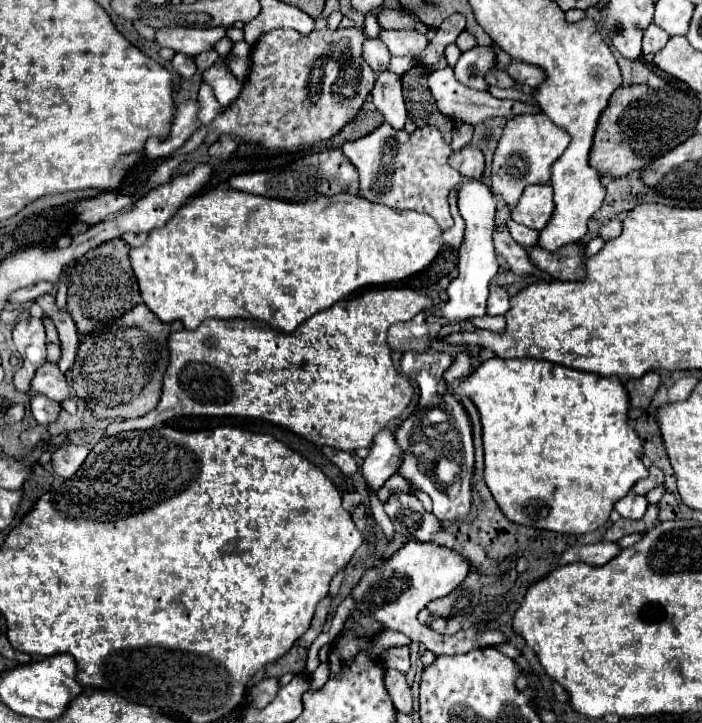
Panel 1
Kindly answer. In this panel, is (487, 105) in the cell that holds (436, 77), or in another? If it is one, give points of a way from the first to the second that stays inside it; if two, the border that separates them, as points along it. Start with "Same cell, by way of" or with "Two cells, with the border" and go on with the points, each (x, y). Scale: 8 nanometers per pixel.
Same cell, by way of (441, 90), (456, 98), (487, 102)

